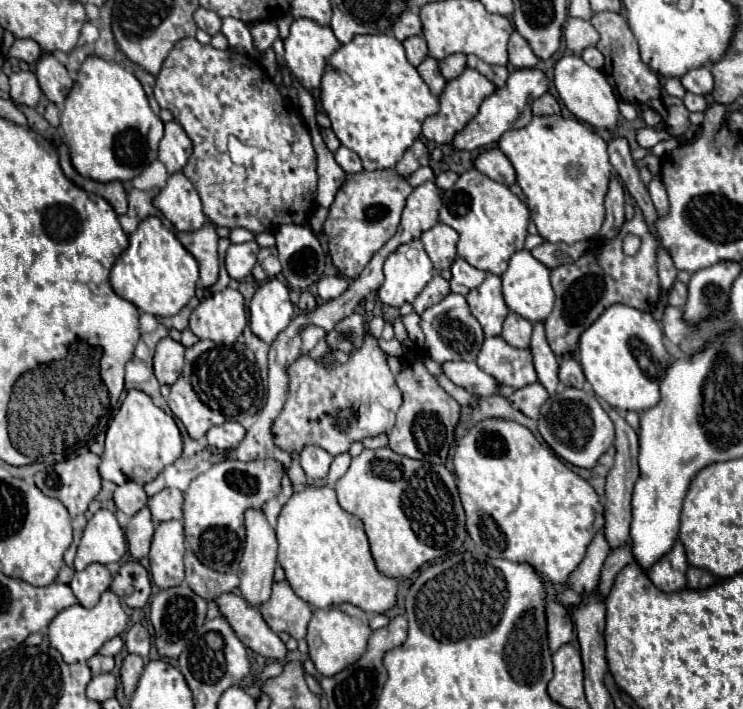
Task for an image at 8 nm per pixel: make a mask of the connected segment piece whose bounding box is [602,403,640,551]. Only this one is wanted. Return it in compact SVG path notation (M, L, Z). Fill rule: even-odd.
M602 403L606 413L610 415L614 427L616 427L616 457L614 457L614 467L608 473L608 481L606 481L606 501L604 501L604 509L606 509L606 527L604 527L604 537L610 545L610 551L616 547L622 547L630 541L630 519L632 519L632 491L634 491L634 483L638 479L638 435L632 427L628 427L628 423L624 421L624 417L610 405Z

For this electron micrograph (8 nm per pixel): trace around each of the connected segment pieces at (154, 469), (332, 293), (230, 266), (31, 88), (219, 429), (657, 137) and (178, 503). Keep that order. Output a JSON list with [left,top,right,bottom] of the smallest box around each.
[[100,389,182,485],[318,275,348,301],[226,241,260,281],[10,71,40,107],[208,421,246,451],[638,127,672,147],[148,489,184,525]]

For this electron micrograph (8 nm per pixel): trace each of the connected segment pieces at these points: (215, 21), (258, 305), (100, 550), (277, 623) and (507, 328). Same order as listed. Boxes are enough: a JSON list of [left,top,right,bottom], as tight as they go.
[[194,7,222,35],[248,279,294,343],[74,509,126,571],[258,581,312,639],[502,313,532,349]]

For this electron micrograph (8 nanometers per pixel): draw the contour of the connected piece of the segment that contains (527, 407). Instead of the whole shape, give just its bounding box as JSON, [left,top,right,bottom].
[508,383,548,419]

